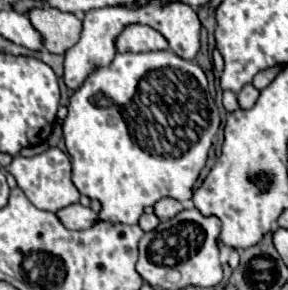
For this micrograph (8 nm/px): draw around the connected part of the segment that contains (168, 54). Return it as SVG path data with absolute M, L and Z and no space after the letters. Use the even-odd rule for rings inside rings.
M150 51L150 53L116 53L114 61L108 67L102 67L98 71L94 71L70 97L68 103L68 115L64 119L64 141L66 141L66 149L72 157L72 181L76 185L76 189L86 195L86 197L96 197L102 203L100 209L100 219L102 221L112 221L112 223L126 223L126 225L136 225L144 207L154 205L158 199L162 197L172 197L178 201L190 201L192 199L192 187L202 171L202 167L206 165L206 157L212 145L212 139L216 135L220 127L220 115L218 115L218 107L214 103L214 99L210 97L208 91L208 81L204 71L200 69L200 65L186 61L182 57L178 57L172 51Z

